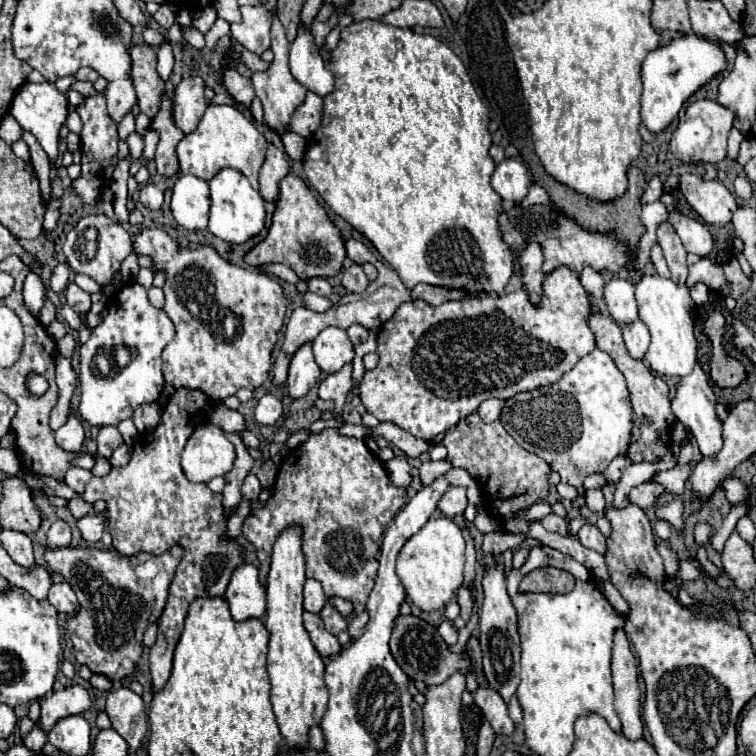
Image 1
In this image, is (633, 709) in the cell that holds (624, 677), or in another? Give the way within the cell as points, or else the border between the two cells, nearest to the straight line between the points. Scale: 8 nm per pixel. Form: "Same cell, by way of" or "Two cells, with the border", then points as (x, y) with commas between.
Same cell, by way of (626, 693)

